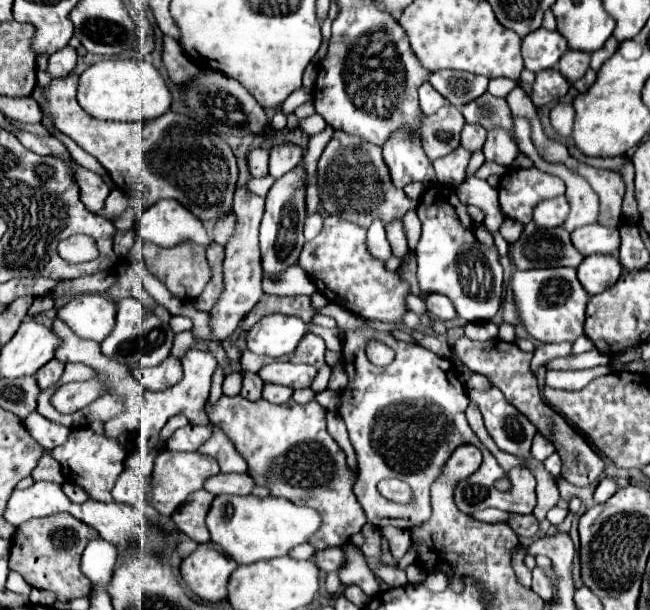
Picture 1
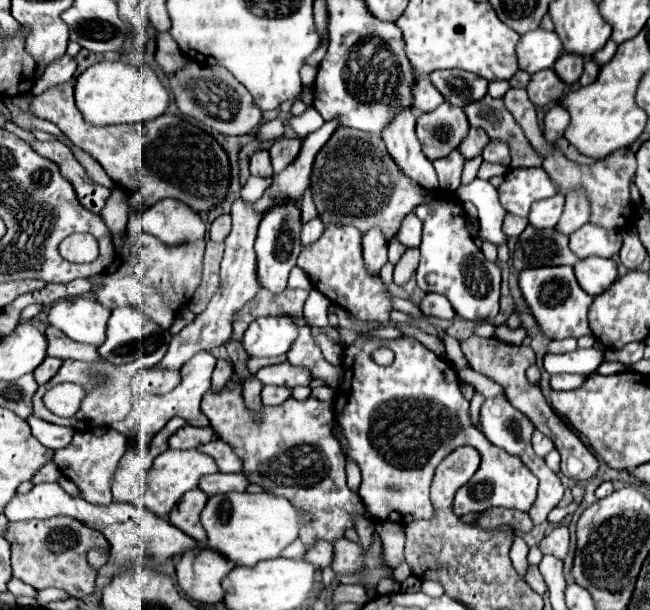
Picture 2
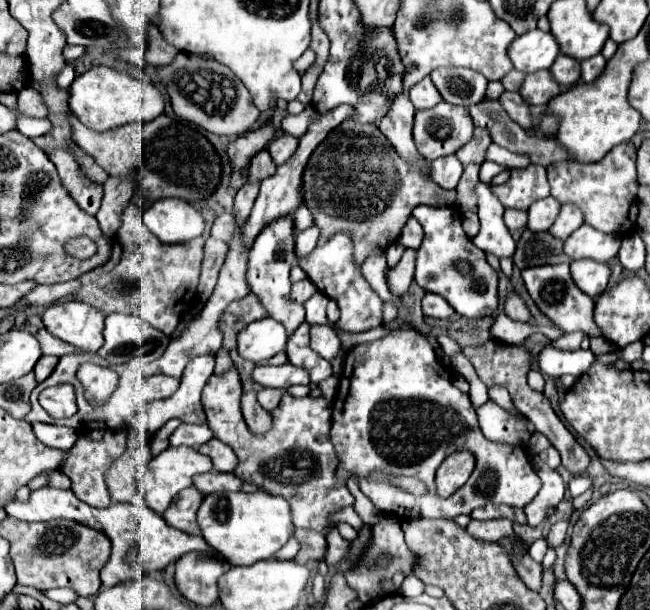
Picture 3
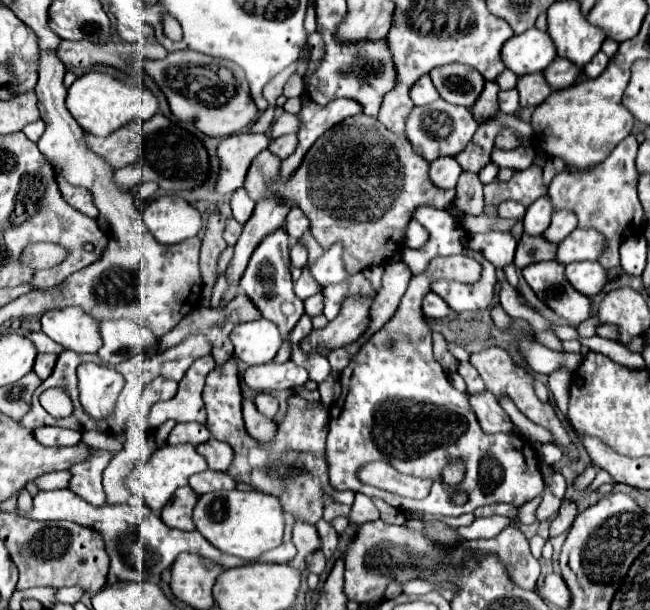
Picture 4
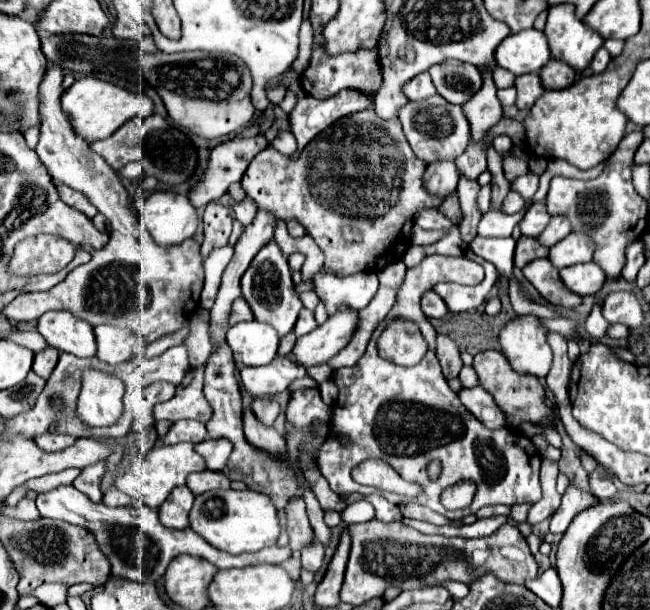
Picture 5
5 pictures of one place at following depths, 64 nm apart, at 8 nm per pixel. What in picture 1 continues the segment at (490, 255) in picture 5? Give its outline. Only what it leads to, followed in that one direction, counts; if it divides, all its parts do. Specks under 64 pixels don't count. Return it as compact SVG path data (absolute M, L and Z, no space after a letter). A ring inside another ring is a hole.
M476 176L464 180L458 188L456 194L460 196L460 200L464 200L464 204L472 204L478 206L484 212L484 228L494 234L498 232L500 224L504 222L504 214L500 212L500 204L498 204L498 190L492 188L486 180L480 180Z

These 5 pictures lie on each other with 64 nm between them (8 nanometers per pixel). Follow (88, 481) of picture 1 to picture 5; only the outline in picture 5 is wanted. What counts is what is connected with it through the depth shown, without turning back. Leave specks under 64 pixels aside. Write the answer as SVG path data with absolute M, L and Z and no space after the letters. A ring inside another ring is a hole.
M104 462L86 466L80 476L74 480L74 486L84 492L92 502L100 502L102 500L102 492L100 492L100 480L104 474Z

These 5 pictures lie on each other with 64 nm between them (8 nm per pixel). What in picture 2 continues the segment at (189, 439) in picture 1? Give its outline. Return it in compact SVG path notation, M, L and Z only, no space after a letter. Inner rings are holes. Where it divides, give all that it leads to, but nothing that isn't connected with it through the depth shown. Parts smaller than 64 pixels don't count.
M182 426L178 432L170 436L170 448L198 448L200 444L206 444L214 438L214 430L208 428L196 428L196 426Z

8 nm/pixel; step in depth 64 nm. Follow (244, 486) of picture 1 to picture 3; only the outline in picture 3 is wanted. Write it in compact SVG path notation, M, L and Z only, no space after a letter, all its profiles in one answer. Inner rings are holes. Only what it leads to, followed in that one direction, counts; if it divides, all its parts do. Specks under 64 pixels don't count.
M208 472L208 474L196 474L192 478L194 488L198 488L202 494L212 492L226 492L226 490L240 490L242 480L238 480L234 474L224 472Z

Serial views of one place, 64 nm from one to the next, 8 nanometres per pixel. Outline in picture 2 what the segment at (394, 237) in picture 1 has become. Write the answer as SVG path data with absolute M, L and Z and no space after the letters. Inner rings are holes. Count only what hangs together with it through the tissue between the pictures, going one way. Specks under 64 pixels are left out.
M392 238L392 240L388 242L388 262L396 264L396 262L400 260L400 256L404 254L404 250L406 250L406 246L400 244L396 238Z

